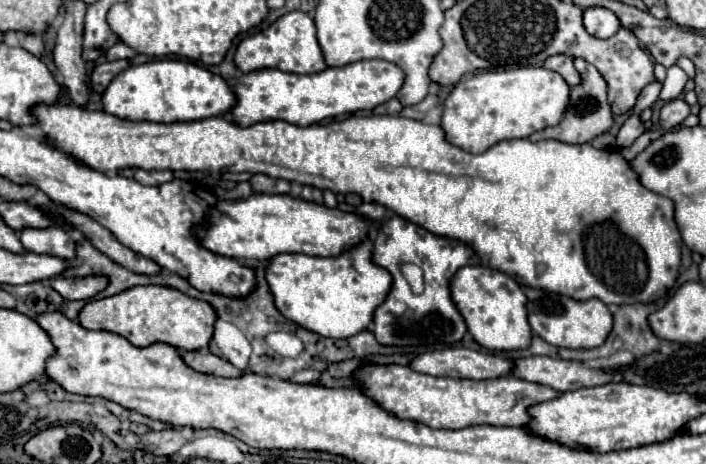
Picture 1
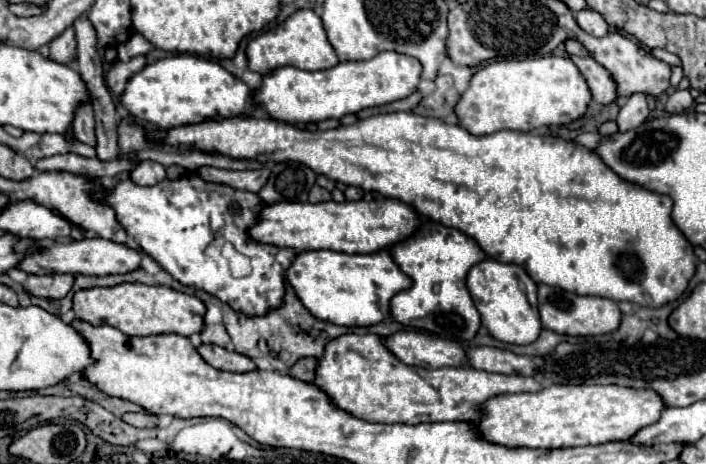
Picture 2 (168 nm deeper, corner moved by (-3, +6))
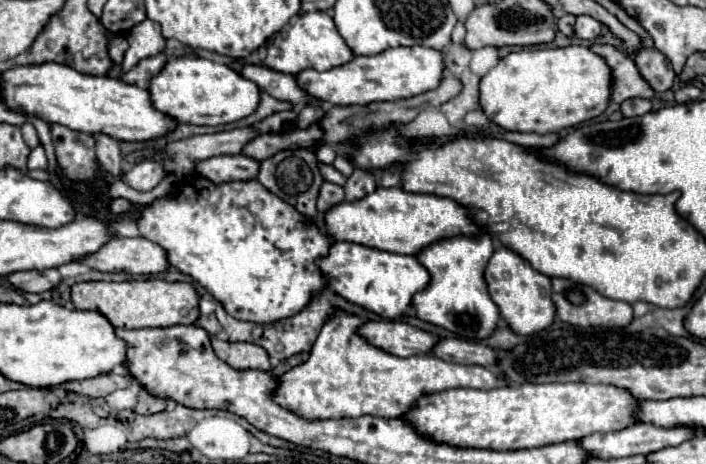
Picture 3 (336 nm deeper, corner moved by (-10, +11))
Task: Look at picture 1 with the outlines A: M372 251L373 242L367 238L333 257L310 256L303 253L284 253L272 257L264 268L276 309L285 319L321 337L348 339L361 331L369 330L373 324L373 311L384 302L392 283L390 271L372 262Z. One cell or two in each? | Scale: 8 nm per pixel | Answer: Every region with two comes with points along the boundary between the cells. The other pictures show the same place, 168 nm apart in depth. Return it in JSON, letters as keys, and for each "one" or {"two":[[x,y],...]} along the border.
{"A":"one"}

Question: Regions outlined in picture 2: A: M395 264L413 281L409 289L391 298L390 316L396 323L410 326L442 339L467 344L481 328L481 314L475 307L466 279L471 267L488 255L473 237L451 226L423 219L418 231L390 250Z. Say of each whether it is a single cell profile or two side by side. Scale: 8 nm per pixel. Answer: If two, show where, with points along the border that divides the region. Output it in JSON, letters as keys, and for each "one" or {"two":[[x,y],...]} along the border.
{"A":"one"}

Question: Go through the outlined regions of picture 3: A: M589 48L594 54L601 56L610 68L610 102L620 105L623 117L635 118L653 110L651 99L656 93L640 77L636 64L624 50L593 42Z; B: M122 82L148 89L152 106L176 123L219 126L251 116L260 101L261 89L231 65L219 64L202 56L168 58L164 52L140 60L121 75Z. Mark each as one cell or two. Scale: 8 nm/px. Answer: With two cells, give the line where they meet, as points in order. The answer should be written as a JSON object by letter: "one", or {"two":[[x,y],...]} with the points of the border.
{"A":{"two":[[650,99],[632,97],[626,99],[620,105]]},"B":{"two":[[169,59],[149,80],[148,88]]}}

